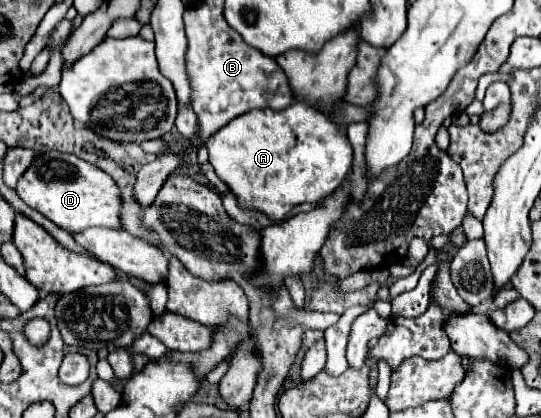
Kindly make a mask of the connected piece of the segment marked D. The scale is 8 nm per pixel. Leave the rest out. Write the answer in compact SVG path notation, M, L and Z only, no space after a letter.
M47 151L37 155L35 165L19 179L17 195L31 209L69 233L81 233L89 227L121 229L121 195L117 183L99 167L69 153Z

